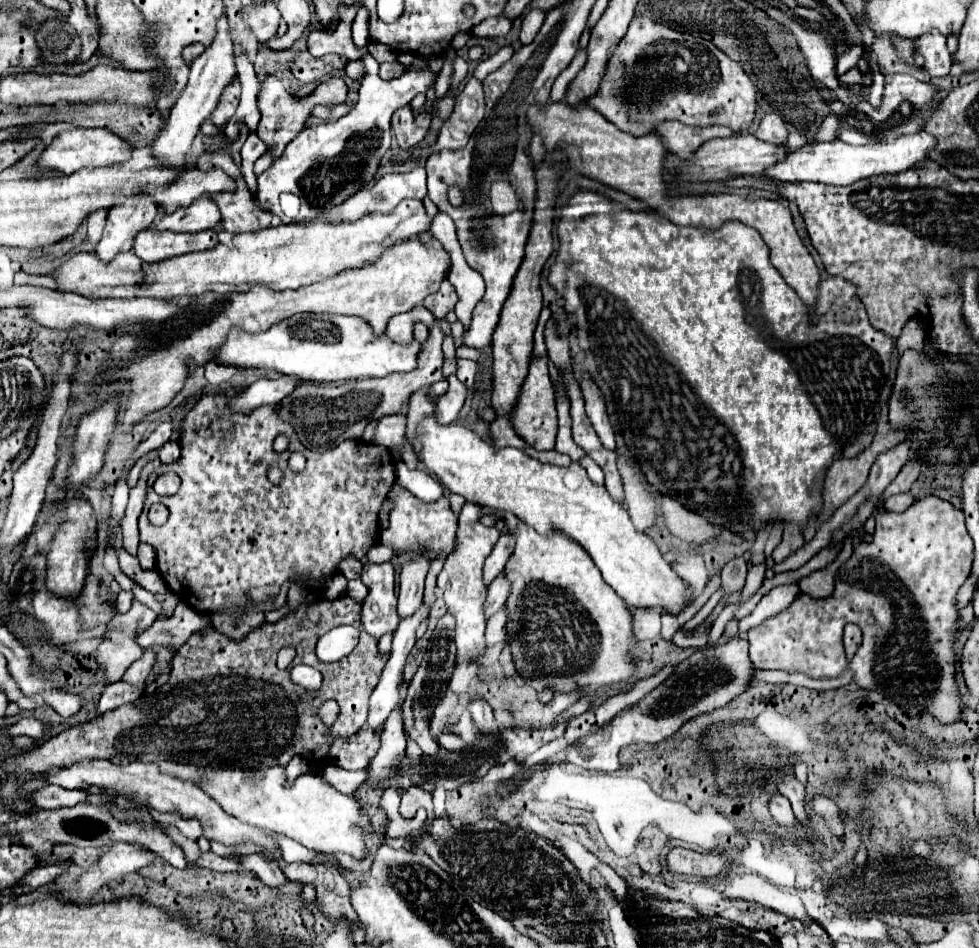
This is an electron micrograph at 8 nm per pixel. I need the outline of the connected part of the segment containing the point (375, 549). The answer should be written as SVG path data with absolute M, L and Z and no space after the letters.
M378 543L370 548L366 557L369 563L383 563L389 561L393 553L394 550L392 550L392 548Z

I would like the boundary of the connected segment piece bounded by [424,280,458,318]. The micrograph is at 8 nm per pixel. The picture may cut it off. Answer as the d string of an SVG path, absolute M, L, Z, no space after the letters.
M442 280L440 290L426 296L424 306L434 314L434 318L444 318L450 310L454 310L456 302L458 302L458 298L456 298L456 292L454 292L452 284L448 280Z

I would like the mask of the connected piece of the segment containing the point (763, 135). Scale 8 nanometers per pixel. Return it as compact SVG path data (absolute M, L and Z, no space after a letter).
M766 114L756 130L756 136L766 142L780 144L786 140L786 126L778 114Z

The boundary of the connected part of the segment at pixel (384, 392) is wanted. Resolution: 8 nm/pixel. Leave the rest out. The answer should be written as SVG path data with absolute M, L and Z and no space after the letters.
M438 326L430 328L430 336L418 356L418 366L414 372L390 374L384 378L368 378L368 380L350 380L342 386L320 386L312 382L304 382L292 394L288 394L278 406L278 418L288 422L302 442L304 448L324 452L326 448L336 448L344 440L362 440L366 426L372 420L378 420L386 414L400 414L404 402L416 390L430 386L432 382L442 380L442 340L444 334Z

